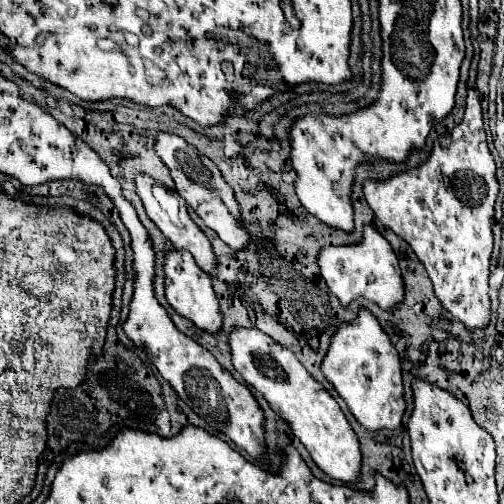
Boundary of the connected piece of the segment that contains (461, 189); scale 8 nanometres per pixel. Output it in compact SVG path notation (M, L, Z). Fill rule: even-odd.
M475 74L469 76L469 90L467 90L467 110L457 126L457 142L451 142L447 148L433 146L431 154L423 164L417 168L411 168L409 172L391 176L387 180L365 180L363 194L371 210L375 212L377 220L393 230L399 238L403 238L417 258L423 262L437 298L441 304L459 318L469 330L485 328L489 324L489 292L487 292L487 280L489 280L489 256L493 250L493 234L491 234L491 218L495 212L495 196L499 192L499 184L495 180L495 162L489 154L487 142L485 142L485 130L483 130L483 116L481 116L481 104L479 94L475 90ZM471 182L481 182L477 196L473 192Z

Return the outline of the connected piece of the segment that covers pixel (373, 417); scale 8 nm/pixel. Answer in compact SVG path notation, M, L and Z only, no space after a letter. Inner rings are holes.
M359 308L353 322L345 322L341 328L337 328L337 334L329 342L329 352L325 354L321 372L345 400L357 422L367 430L399 428L405 412L401 360L389 336L381 330L377 318L369 310Z

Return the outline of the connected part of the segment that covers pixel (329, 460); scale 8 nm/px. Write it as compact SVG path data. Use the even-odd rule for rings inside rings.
M233 328L229 334L229 346L235 370L269 402L269 406L283 420L291 424L293 434L309 450L317 466L335 480L355 482L359 478L361 466L357 436L333 396L311 378L295 354L257 328Z

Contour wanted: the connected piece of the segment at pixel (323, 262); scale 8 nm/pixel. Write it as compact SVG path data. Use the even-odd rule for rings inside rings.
M371 224L363 226L363 238L355 244L321 248L317 264L321 268L321 276L325 278L329 290L341 300L343 306L347 306L357 296L369 298L385 310L393 308L403 300L403 280L401 280L397 256L391 244Z

